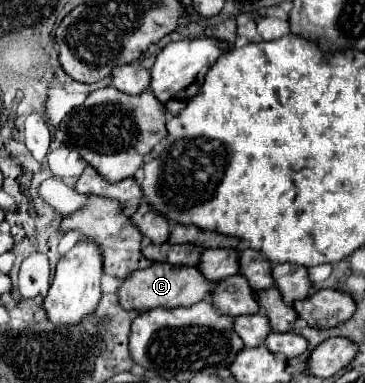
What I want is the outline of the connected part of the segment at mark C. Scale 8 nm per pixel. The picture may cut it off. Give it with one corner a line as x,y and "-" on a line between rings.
153,263
147,269
129,273
121,283
121,287
117,289
117,297
121,307
127,311
151,311
157,307
175,309
175,307
195,305
207,299
211,291
213,291
213,283
207,281
195,267
173,267
167,263

